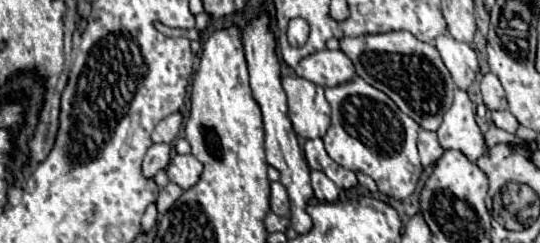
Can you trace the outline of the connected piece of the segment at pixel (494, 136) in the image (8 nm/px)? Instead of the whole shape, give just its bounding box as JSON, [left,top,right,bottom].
[485,126,519,150]

